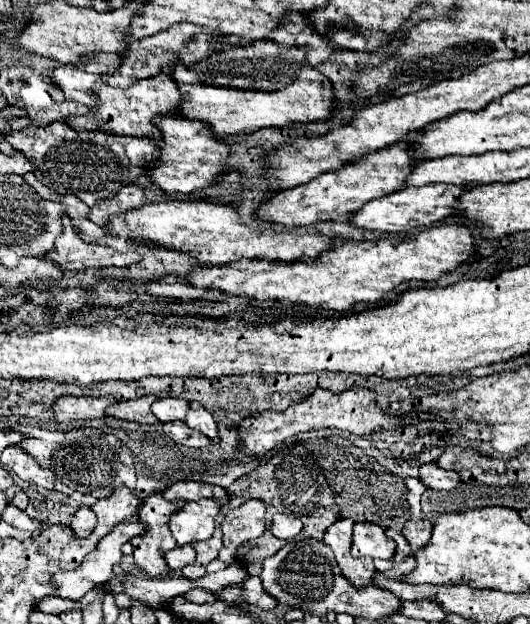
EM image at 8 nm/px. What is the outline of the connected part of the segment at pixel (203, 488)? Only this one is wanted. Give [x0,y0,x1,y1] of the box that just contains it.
[163,481,227,501]

